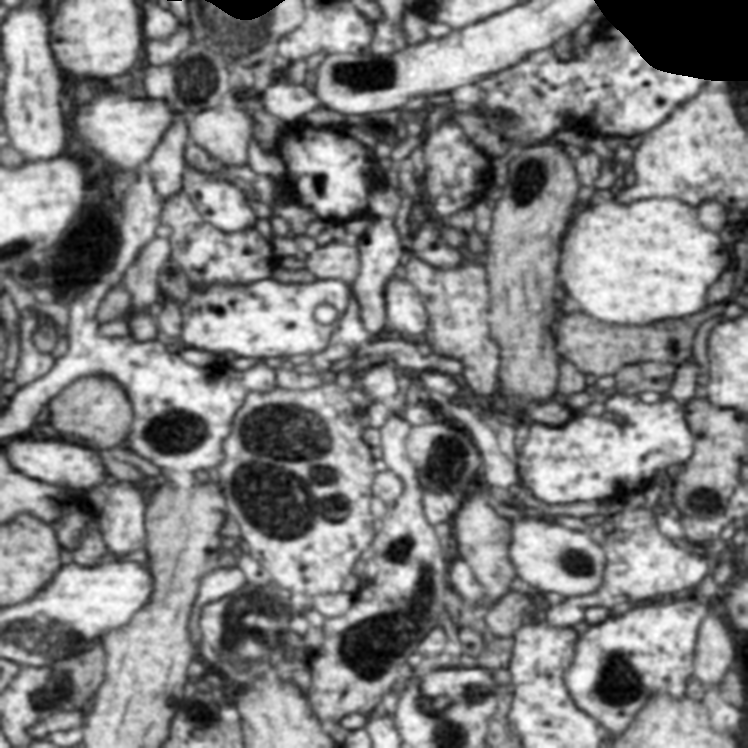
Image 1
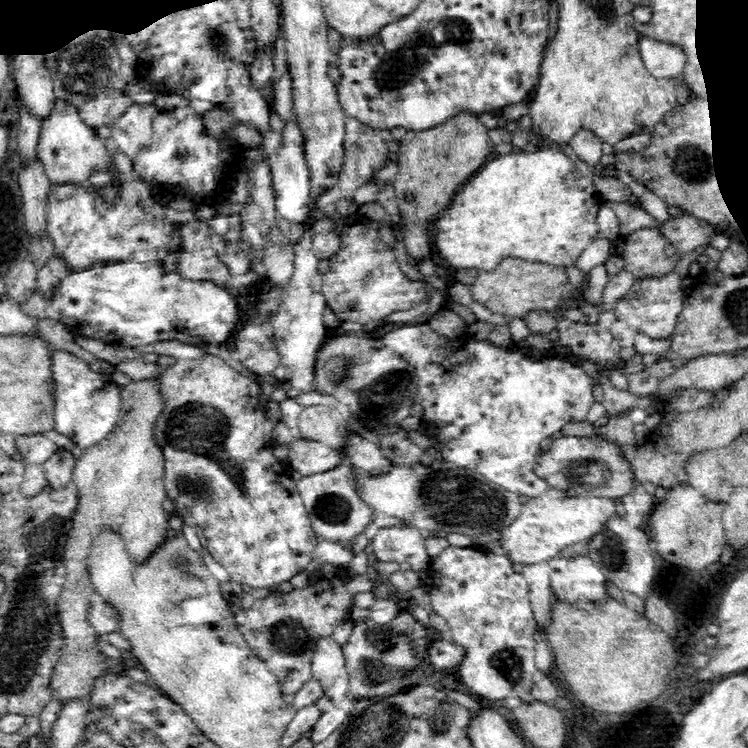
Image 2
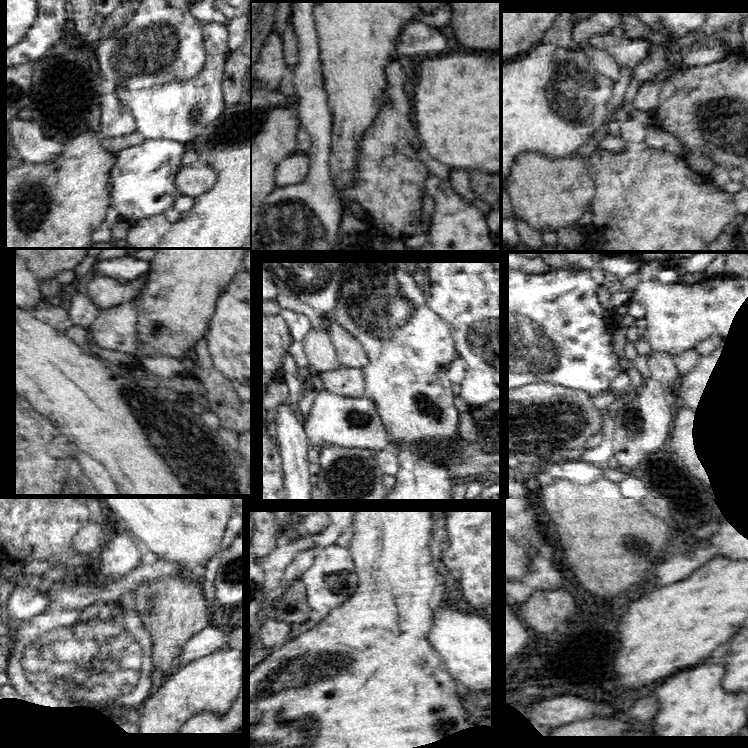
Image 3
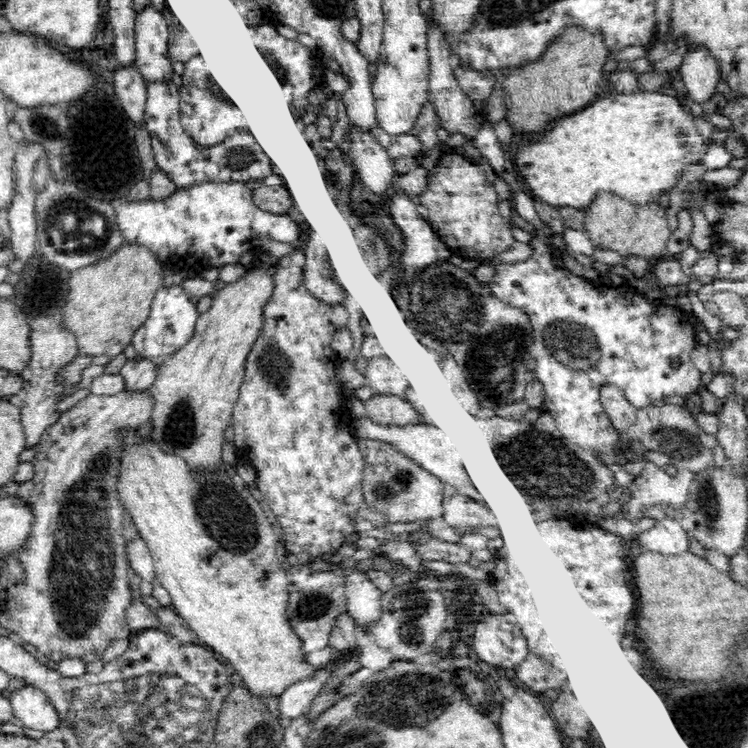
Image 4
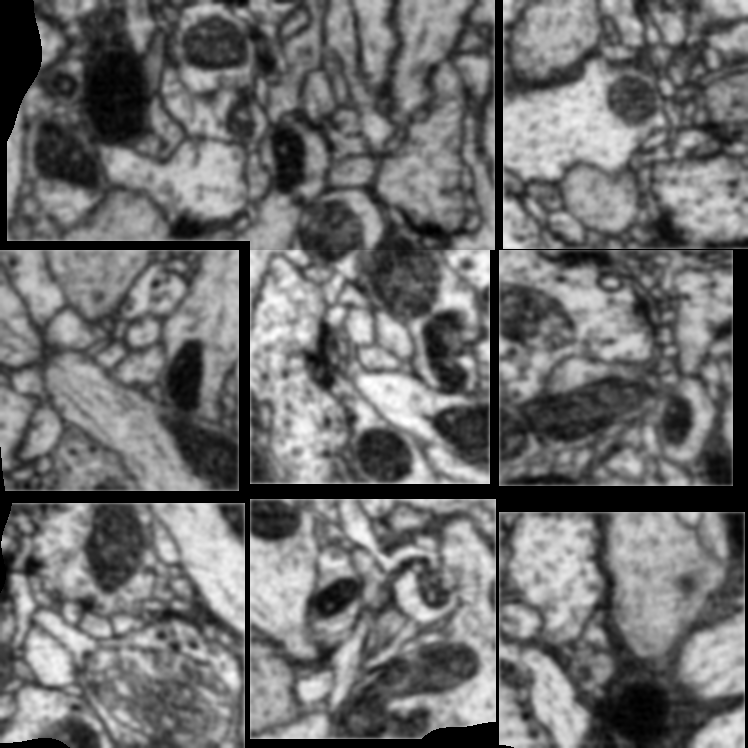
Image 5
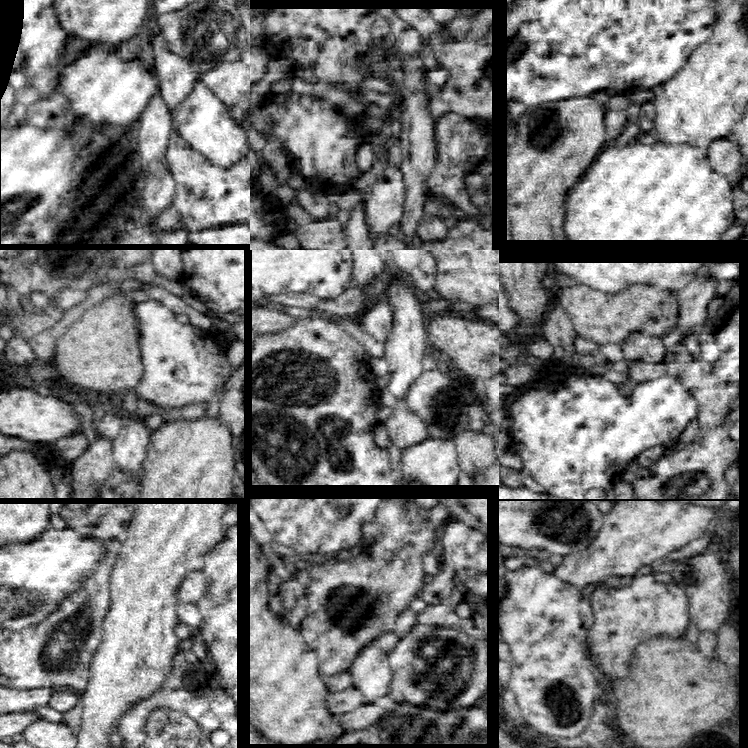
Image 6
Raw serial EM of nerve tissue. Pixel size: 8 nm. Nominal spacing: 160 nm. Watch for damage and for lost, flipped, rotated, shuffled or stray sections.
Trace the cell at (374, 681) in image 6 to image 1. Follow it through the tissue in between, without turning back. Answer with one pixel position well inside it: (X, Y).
(386, 741)

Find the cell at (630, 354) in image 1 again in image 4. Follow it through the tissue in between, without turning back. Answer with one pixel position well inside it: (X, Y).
(629, 230)

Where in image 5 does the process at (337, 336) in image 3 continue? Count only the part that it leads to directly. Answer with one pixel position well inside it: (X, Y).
(390, 333)

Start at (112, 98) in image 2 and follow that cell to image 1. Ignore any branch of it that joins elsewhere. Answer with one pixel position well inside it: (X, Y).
(224, 132)

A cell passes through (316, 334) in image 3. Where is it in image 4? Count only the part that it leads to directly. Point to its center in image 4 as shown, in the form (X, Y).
(389, 376)

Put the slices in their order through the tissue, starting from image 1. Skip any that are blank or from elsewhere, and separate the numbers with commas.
1, 6, 2, 4, 5, 3

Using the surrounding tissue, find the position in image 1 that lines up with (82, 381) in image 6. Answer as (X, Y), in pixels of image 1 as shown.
(77, 418)

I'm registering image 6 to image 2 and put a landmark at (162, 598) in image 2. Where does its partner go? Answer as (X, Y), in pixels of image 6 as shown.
(217, 571)

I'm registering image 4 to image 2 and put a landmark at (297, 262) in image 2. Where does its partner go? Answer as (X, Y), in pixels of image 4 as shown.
(402, 192)

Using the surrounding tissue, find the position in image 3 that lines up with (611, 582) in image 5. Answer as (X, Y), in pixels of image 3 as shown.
(565, 547)

